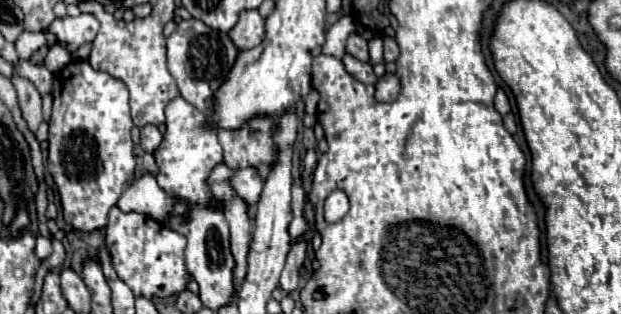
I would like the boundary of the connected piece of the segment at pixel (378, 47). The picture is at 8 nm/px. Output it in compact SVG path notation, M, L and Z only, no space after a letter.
M375 37L369 41L369 53L371 53L371 63L383 63L383 39Z

